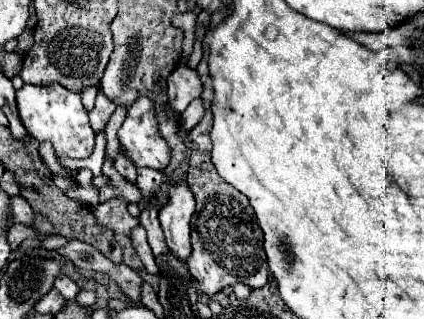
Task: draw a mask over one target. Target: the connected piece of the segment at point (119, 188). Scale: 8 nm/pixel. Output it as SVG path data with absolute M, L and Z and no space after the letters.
M106 157L102 167L102 174L109 178L109 183L106 187L99 189L100 204L114 197L122 198L126 203L139 203L143 200L141 191L136 184L125 180Z

